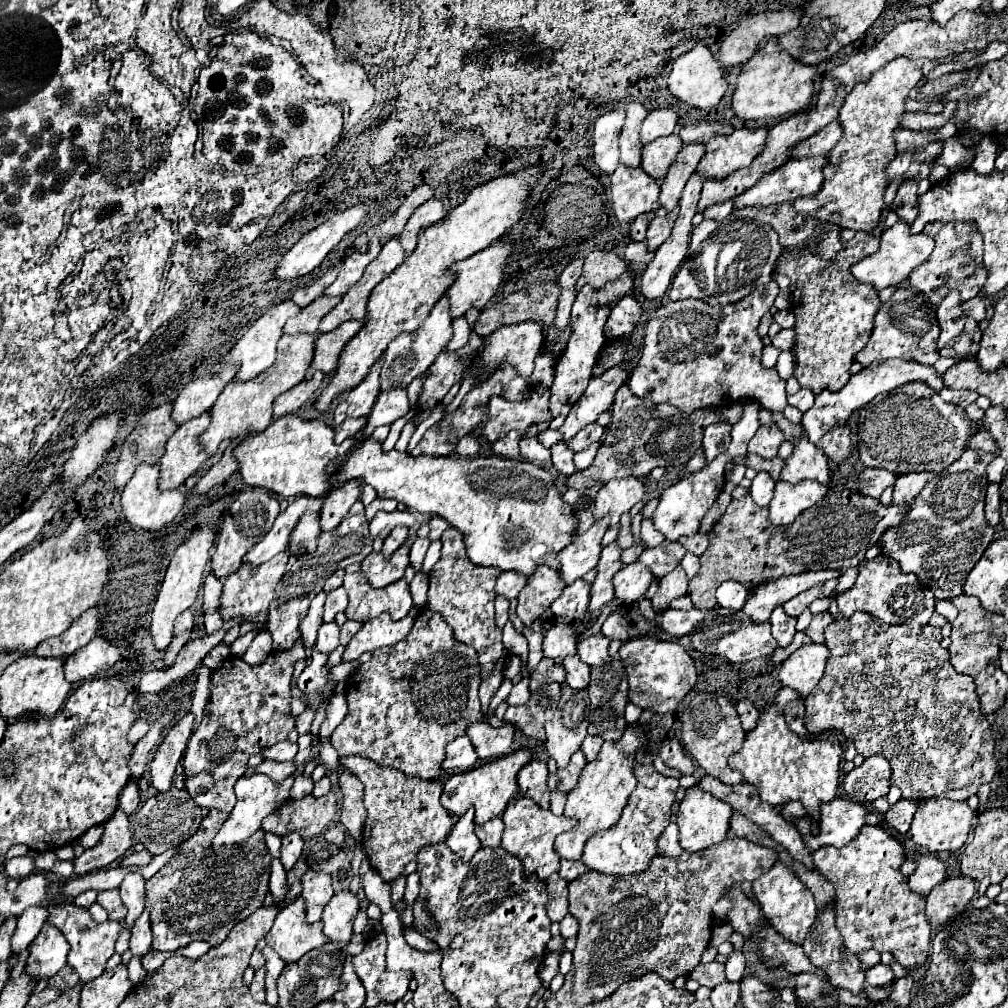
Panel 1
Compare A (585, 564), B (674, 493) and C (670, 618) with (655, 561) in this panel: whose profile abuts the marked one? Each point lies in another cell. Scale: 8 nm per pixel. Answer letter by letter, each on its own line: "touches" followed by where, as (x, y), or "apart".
A: apart
B: touches (670, 540)
C: apart

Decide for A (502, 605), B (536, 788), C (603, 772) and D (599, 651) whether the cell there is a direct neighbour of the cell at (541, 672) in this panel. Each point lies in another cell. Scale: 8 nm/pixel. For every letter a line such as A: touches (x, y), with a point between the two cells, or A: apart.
A: apart
B: apart
C: apart
D: apart

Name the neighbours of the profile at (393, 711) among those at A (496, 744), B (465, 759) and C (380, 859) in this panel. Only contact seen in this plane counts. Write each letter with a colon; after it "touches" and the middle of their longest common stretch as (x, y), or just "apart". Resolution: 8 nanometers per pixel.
A: touches (473, 723)
B: touches (445, 750)
C: touches (389, 767)

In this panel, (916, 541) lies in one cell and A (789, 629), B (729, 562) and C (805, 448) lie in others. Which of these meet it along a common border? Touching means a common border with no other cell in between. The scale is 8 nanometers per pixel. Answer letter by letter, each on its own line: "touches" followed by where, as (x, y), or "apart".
A: apart
B: touches (894, 525)
C: apart

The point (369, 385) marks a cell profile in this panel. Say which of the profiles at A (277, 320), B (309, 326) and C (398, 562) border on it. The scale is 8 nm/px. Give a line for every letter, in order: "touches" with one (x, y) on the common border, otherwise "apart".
A: apart
B: apart
C: apart

